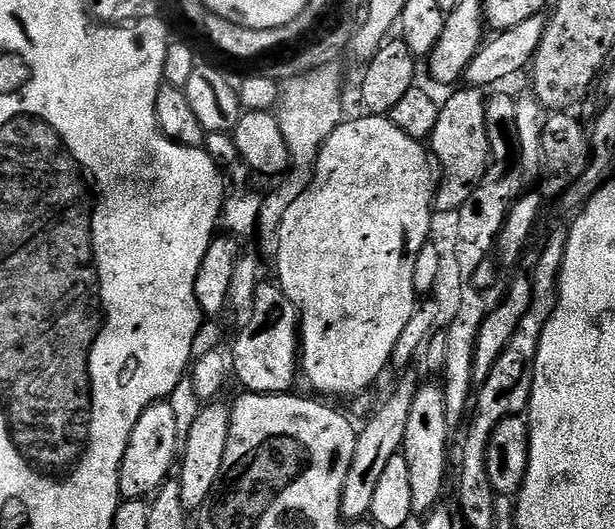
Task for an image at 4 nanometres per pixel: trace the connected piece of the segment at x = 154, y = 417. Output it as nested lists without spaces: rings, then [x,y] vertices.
[[[169,401],[153,402],[136,420],[124,460],[118,469],[118,492],[123,499],[149,499],[166,485],[169,469],[180,454],[180,435],[176,428],[176,416],[172,413]]]

